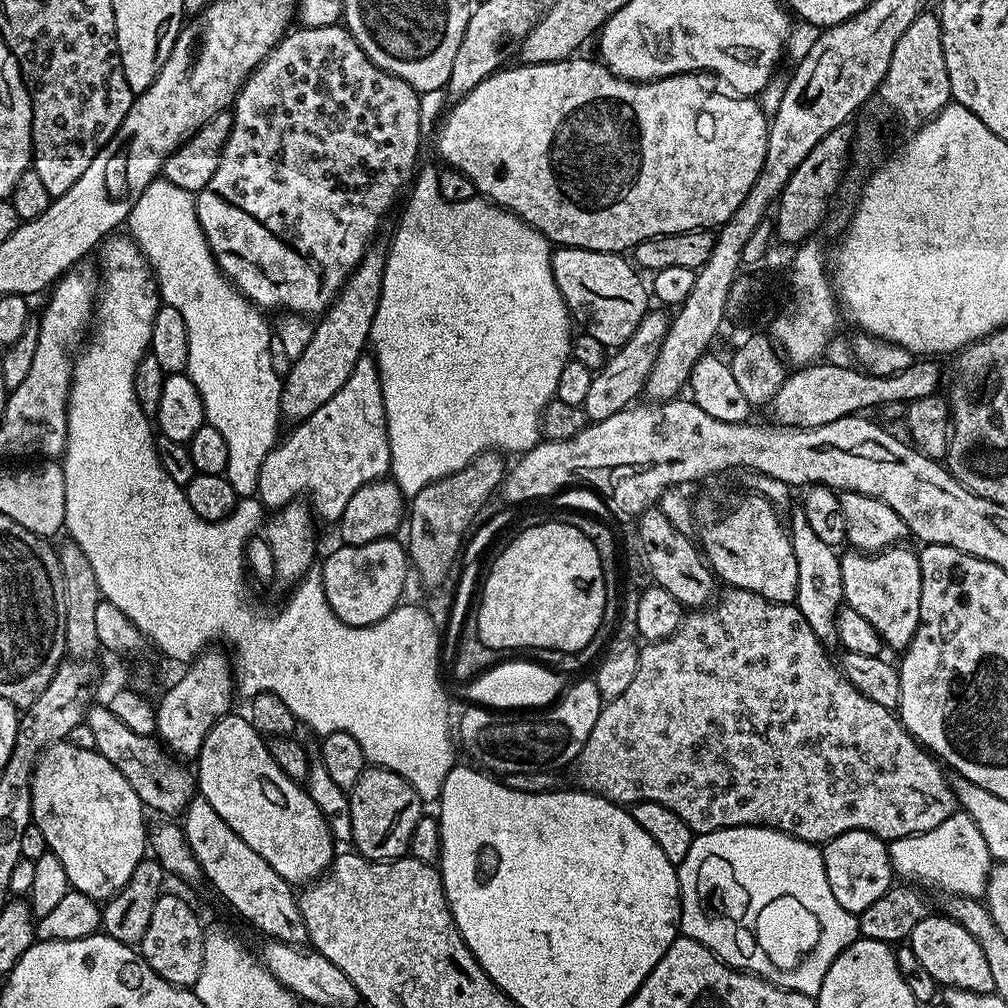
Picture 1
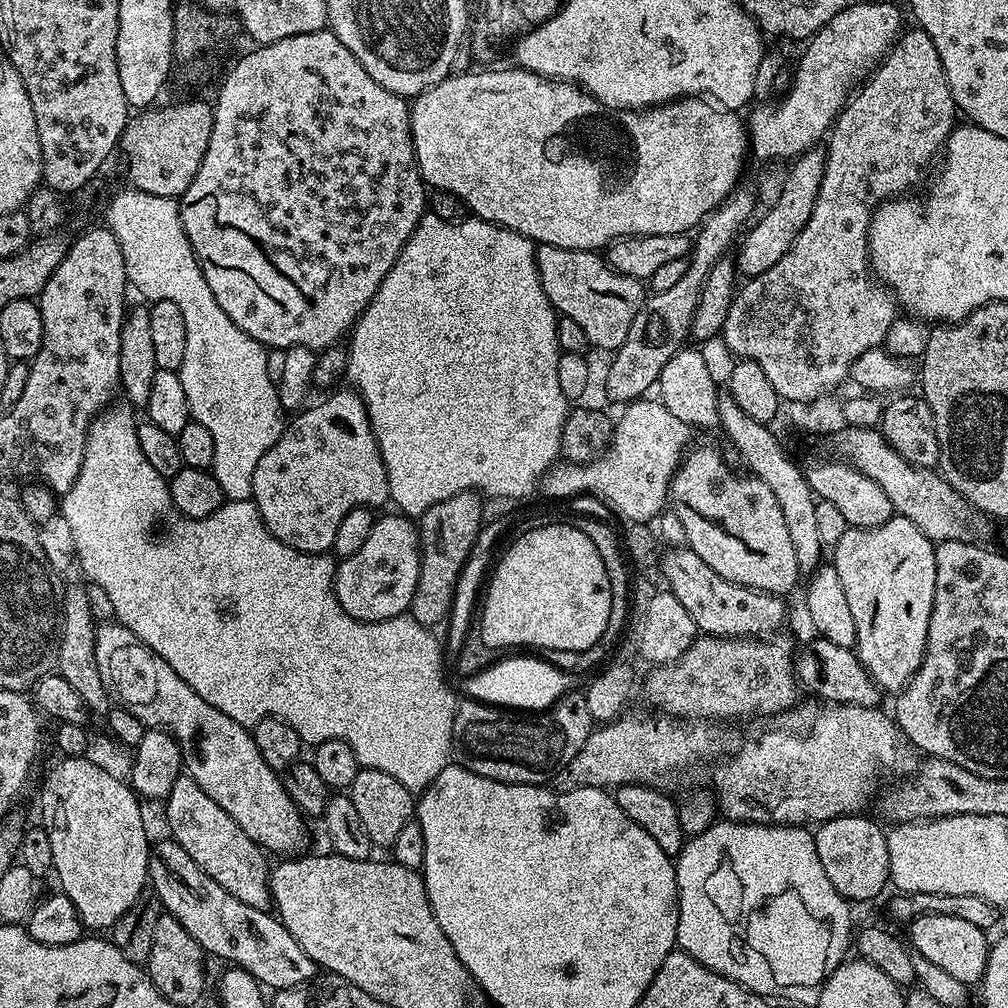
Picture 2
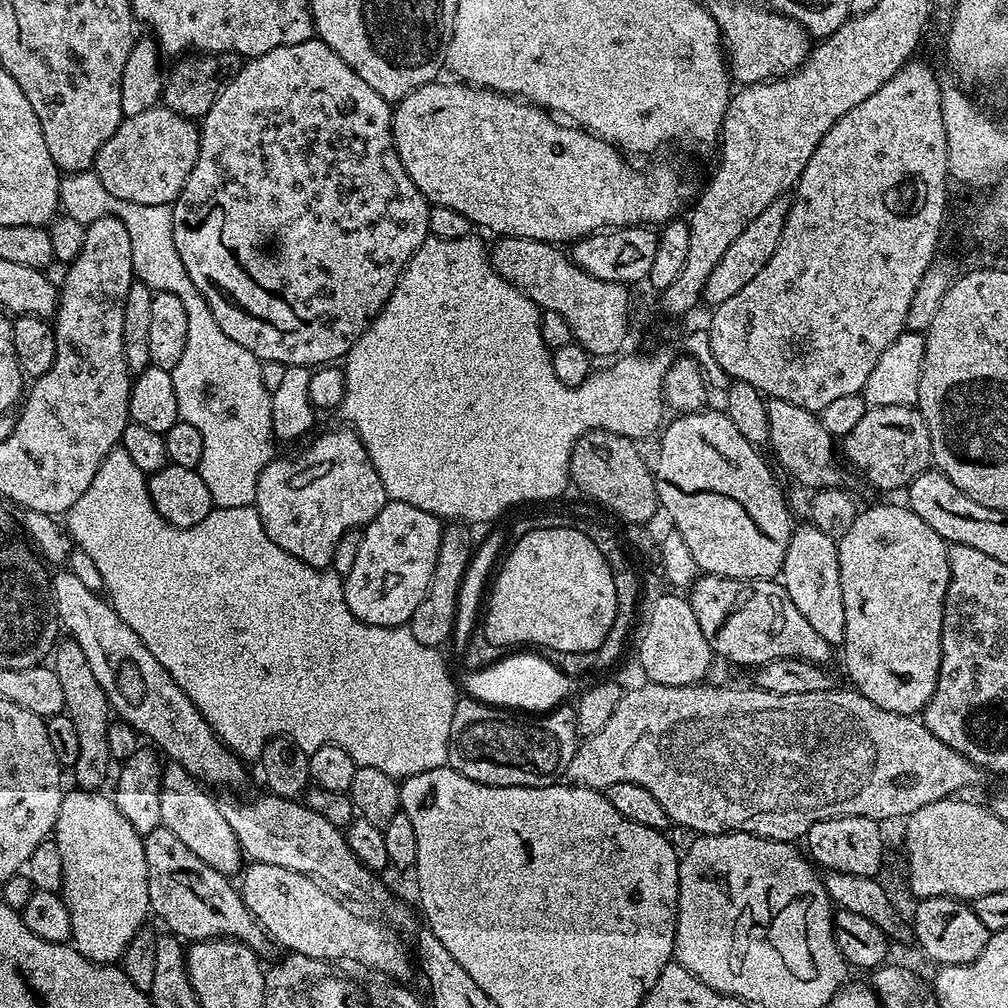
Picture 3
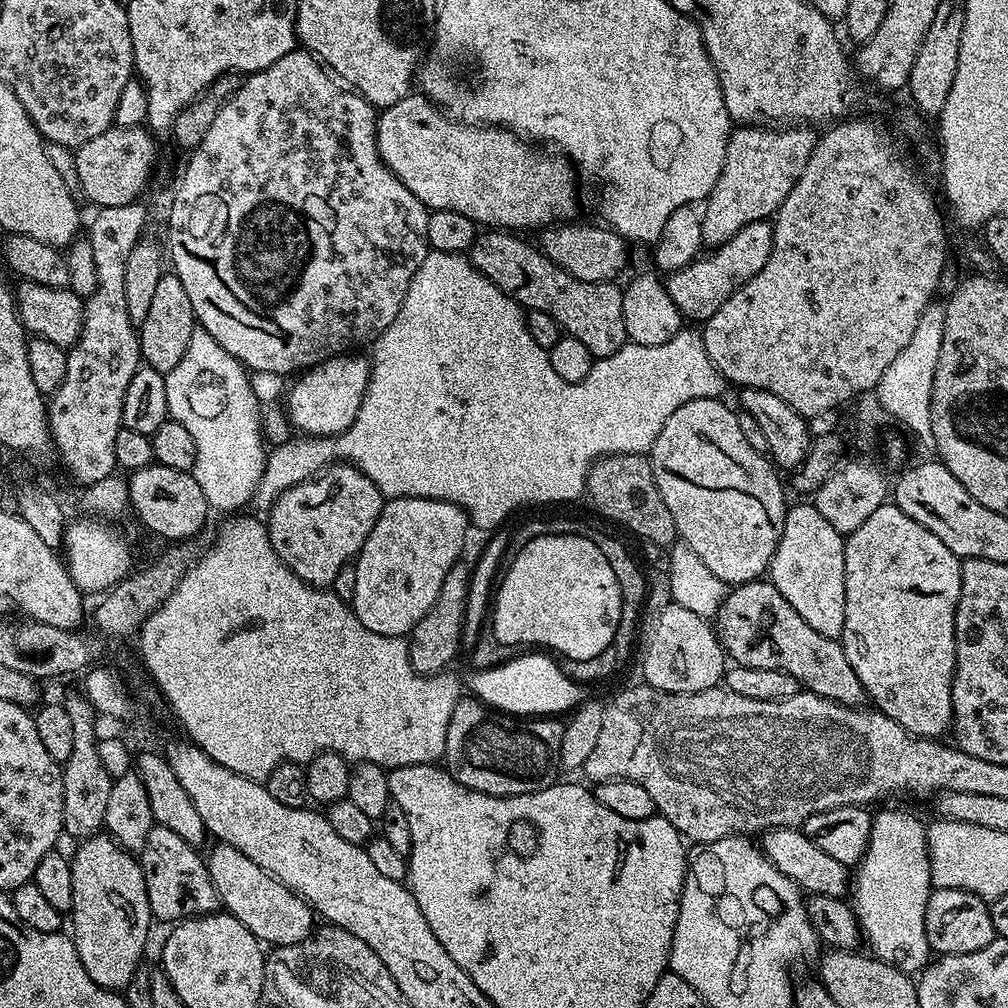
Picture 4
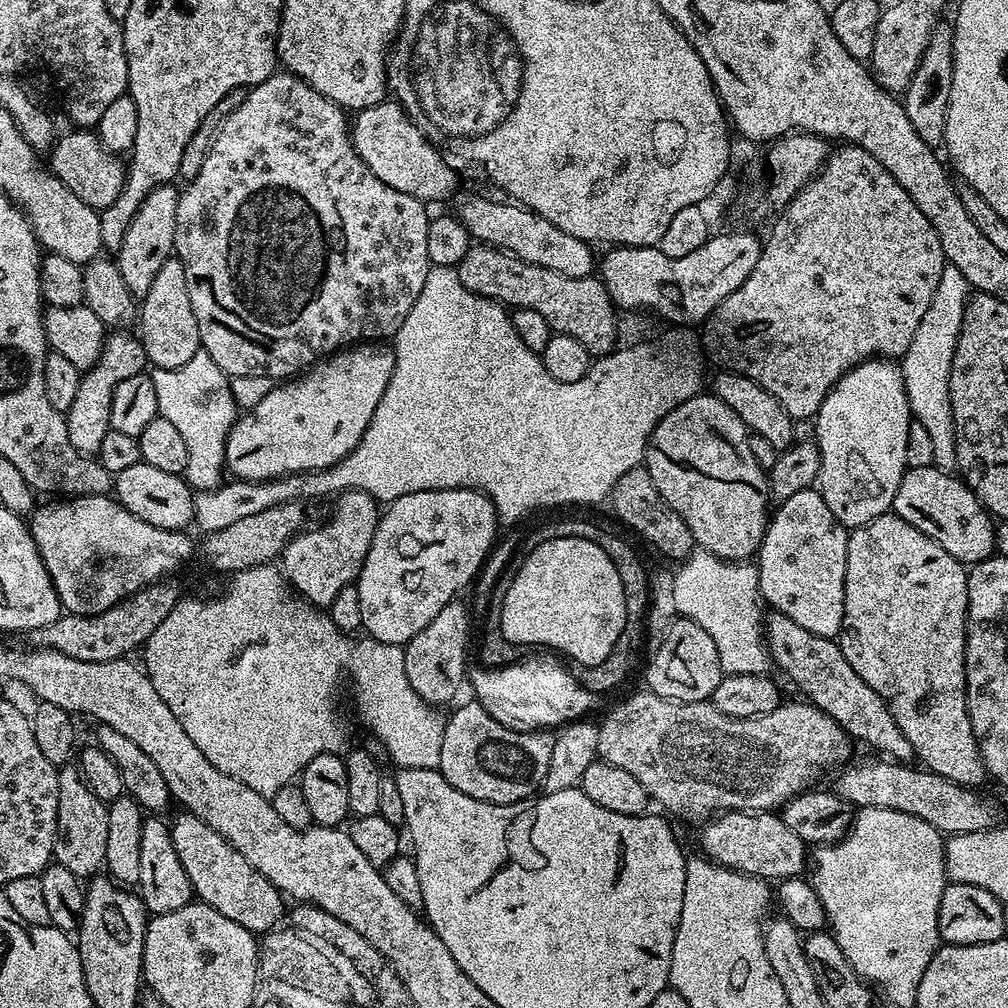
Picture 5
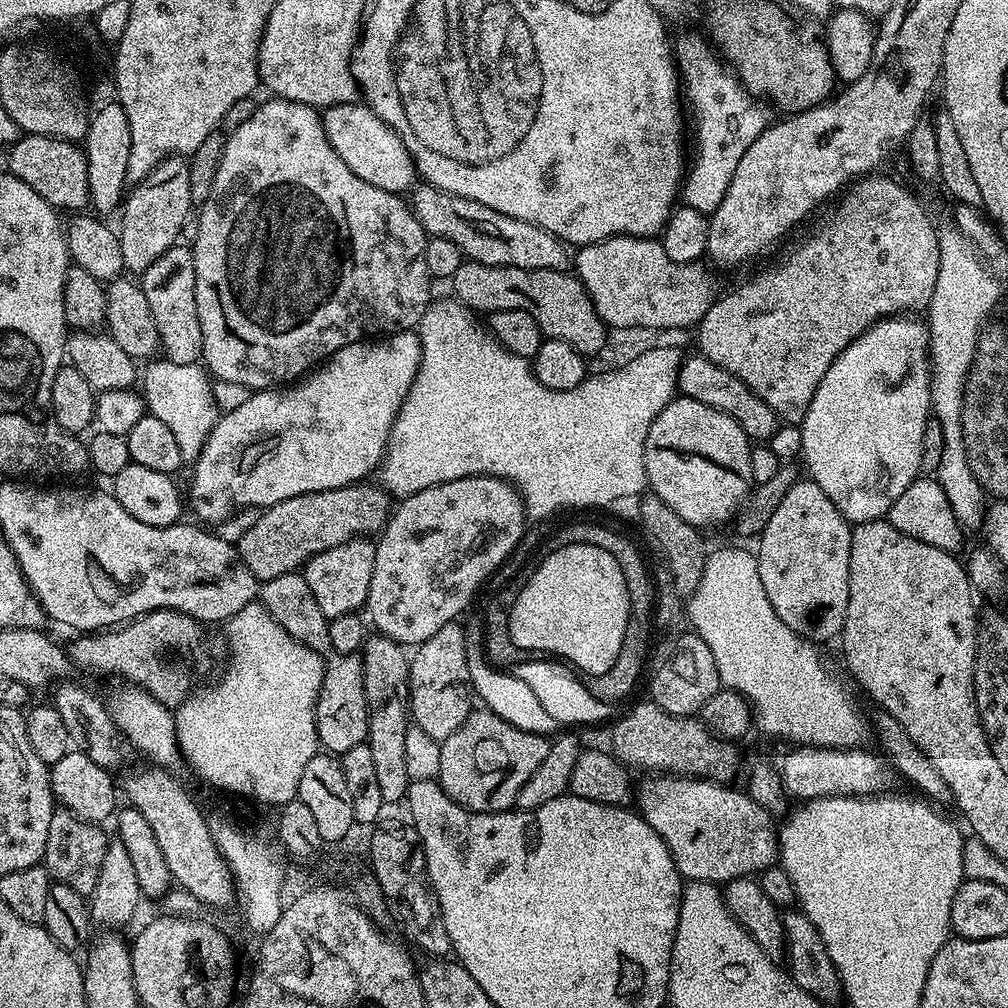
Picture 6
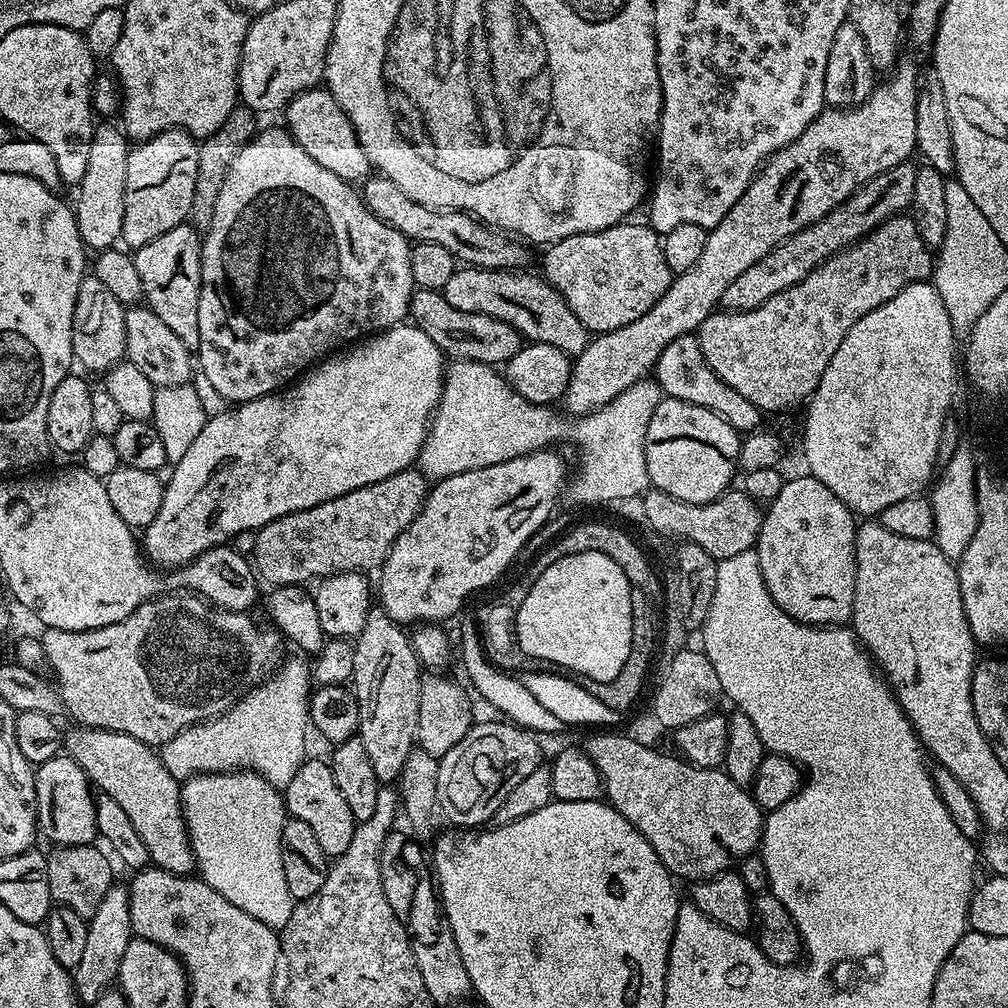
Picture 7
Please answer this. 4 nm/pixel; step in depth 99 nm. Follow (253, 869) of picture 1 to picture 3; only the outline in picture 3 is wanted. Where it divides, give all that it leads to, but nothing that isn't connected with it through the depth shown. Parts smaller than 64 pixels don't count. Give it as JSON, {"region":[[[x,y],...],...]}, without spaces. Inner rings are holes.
{"region":[[[169,763],[164,769],[160,787],[162,794],[160,823],[166,830],[172,831],[177,838],[182,838],[182,843],[193,854],[198,854],[198,858],[202,858],[206,866],[214,866],[214,870],[218,870],[223,876],[232,878],[241,871],[246,857],[240,851],[238,838],[234,838],[234,830],[230,830],[230,824],[226,822],[220,810],[220,804],[207,791],[211,792],[182,766]]]}

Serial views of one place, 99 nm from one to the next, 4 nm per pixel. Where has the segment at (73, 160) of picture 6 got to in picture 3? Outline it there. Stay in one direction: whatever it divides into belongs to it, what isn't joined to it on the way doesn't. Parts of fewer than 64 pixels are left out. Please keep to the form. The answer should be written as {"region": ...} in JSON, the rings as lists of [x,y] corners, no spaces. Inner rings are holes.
{"region":[[[157,106],[142,114],[125,116],[121,120],[118,130],[98,150],[94,171],[106,186],[114,194],[114,198],[126,202],[138,202],[142,206],[173,205],[182,194],[182,186],[186,186],[186,178],[190,178],[190,170],[194,170],[194,162],[198,162],[198,150],[200,149],[200,130],[197,121],[178,114],[174,110]]]}

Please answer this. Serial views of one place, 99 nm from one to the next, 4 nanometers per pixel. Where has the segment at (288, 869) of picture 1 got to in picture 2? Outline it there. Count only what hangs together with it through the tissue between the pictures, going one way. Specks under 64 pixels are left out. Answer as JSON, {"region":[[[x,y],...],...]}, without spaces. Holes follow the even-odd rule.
{"region":[[[104,622],[97,627],[96,657],[98,658],[98,674],[102,674],[102,686],[108,691],[109,697],[119,707],[130,710],[130,714],[134,714],[134,718],[138,718],[138,722],[142,722],[145,729],[159,728],[165,732],[169,732],[174,737],[180,747],[183,771],[187,775],[192,776],[194,782],[198,782],[198,786],[202,786],[202,790],[206,790],[206,794],[210,794],[210,798],[214,798],[214,802],[218,802],[218,806],[222,806],[222,810],[226,810],[226,814],[230,814],[230,818],[234,818],[234,822],[238,822],[238,826],[242,826],[242,830],[246,830],[246,834],[250,834],[250,838],[254,843],[259,844],[261,848],[267,850],[269,853],[284,852],[280,854],[296,854],[303,849],[300,847],[304,844],[305,817],[294,806],[290,794],[284,789],[283,779],[281,779],[273,768],[266,766],[266,758],[262,758],[262,754],[258,750],[258,746],[254,742],[252,732],[249,729],[243,728],[238,722],[234,722],[234,718],[226,718],[226,714],[222,714],[222,710],[214,710],[214,706],[210,706],[210,702],[198,698],[198,694],[194,694],[194,690],[190,690],[190,686],[186,686],[186,682],[182,682],[182,678],[178,678],[178,674],[174,674],[174,670],[170,670],[170,666],[157,652],[150,650],[150,646],[142,643],[133,632],[126,630],[126,626],[122,626],[119,622]]]}

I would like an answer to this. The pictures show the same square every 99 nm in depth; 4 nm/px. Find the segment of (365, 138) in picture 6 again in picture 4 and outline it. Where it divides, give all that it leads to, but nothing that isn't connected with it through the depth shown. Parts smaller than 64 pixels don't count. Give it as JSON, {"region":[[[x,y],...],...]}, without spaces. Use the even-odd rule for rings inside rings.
{"region":[[[410,94],[379,113],[376,141],[380,157],[388,169],[404,183],[410,194],[414,194],[414,198],[422,201],[425,208],[455,210],[457,214],[466,214],[466,218],[488,230],[540,230],[575,217],[572,215],[576,212],[578,172],[567,155],[539,152],[536,149],[539,147],[503,126],[479,128],[476,124],[455,124],[450,117],[439,112],[441,109],[427,95],[416,95]]]}

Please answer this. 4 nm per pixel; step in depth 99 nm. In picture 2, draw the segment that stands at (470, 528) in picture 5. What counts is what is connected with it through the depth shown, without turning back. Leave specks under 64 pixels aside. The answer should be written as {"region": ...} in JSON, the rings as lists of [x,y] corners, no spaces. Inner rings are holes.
{"region":[[[403,514],[396,516],[384,516],[375,521],[362,546],[354,554],[343,557],[339,561],[336,570],[336,601],[355,620],[378,622],[389,620],[395,616],[405,615],[412,607],[414,590],[418,586],[418,574],[420,573],[420,533],[417,525],[409,517]]]}

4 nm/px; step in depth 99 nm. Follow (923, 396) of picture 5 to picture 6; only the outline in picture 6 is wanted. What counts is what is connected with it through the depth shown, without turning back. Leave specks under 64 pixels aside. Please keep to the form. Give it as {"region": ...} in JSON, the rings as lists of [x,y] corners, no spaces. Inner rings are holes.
{"region":[[[956,204],[954,210],[952,224],[941,227],[938,232],[938,282],[926,309],[928,359],[932,365],[931,415],[935,423],[936,420],[940,423],[940,436],[944,439],[940,448],[940,465],[934,472],[934,478],[942,486],[961,528],[980,530],[984,527],[986,493],[978,478],[974,478],[974,470],[970,470],[970,458],[966,458],[962,402],[964,383],[976,357],[976,343],[986,327],[984,319],[995,310],[1004,292],[1004,264],[1000,255],[1004,252],[1005,241],[977,209]]]}

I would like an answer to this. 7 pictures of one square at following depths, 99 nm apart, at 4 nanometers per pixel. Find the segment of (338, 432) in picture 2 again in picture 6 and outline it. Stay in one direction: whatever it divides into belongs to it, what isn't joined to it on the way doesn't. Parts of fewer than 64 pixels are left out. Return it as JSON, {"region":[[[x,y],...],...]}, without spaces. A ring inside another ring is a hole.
{"region":[[[357,538],[342,542],[342,546],[334,546],[322,554],[314,554],[305,562],[302,574],[306,578],[306,586],[310,586],[328,621],[342,614],[359,613],[367,605],[375,553],[376,545],[371,539]]]}

